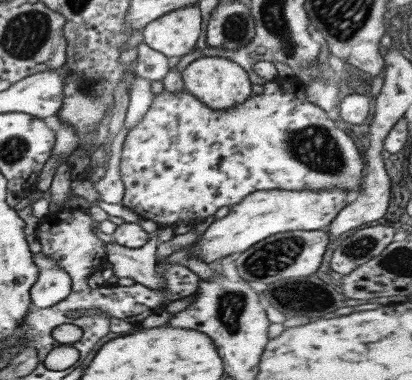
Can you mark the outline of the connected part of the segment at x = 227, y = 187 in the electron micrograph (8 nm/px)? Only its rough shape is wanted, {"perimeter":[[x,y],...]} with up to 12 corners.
{"perimeter":[[294,75],[238,107],[153,94],[122,205],[195,226],[255,191],[356,193],[364,164]]}

